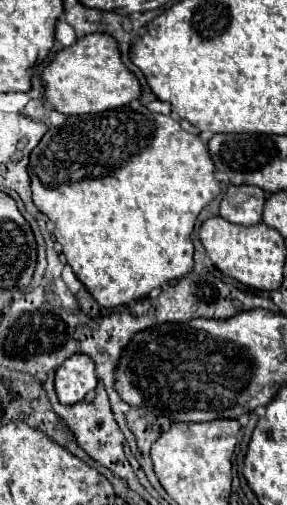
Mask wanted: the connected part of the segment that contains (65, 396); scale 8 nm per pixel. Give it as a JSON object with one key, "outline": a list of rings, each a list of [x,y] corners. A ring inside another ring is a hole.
{"outline":[[[74,354],[56,370],[56,392],[60,402],[76,404],[84,400],[86,392],[94,390],[98,384],[96,378],[96,364],[88,354]]]}

